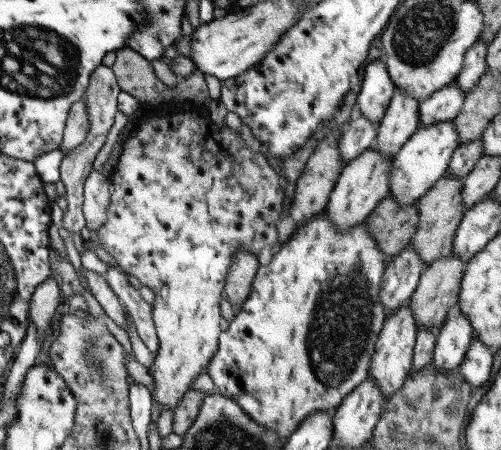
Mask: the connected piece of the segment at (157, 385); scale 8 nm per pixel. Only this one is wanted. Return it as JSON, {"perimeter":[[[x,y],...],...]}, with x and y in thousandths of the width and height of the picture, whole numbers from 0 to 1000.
{"perimeter":[[[345,220],[317,233],[299,233],[299,244],[283,249],[279,273],[269,273],[255,302],[246,313],[242,338],[234,349],[234,362],[214,393],[218,407],[216,427],[220,433],[218,453],[212,462],[210,489],[192,513],[194,529],[202,549],[228,576],[234,593],[244,598],[250,611],[271,616],[281,633],[289,633],[303,644],[307,653],[307,671],[301,678],[305,722],[315,756],[315,776],[305,791],[305,804],[297,820],[297,831],[303,840],[305,862],[299,871],[315,904],[323,909],[345,909],[353,902],[359,884],[369,876],[369,869],[379,862],[379,853],[397,829],[411,824],[419,798],[425,796],[433,778],[435,747],[439,738],[439,704],[437,669],[445,651],[449,616],[459,589],[465,562],[475,556],[491,556],[513,567],[523,544],[539,544],[549,553],[555,518],[547,496],[555,491],[559,473],[567,469],[563,442],[567,442],[567,420],[559,420],[555,402],[559,391],[543,380],[543,369],[535,367],[535,358],[519,344],[519,340],[499,340],[499,333],[487,324],[477,296],[471,298],[459,282],[447,273],[441,287],[435,287],[417,262],[409,238],[379,229],[371,222]]]}

